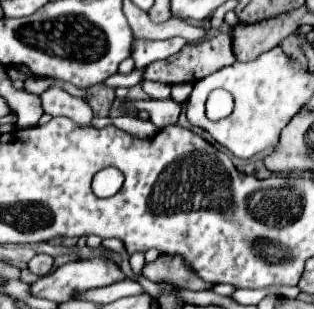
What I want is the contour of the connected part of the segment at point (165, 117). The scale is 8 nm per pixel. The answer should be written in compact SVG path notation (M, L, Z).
M146 99L146 101L128 101L128 107L140 111L148 111L150 113L150 121L162 129L162 127L168 127L168 125L176 125L178 117L180 117L180 103L172 101L172 99L164 99L164 101L152 101L152 99Z

